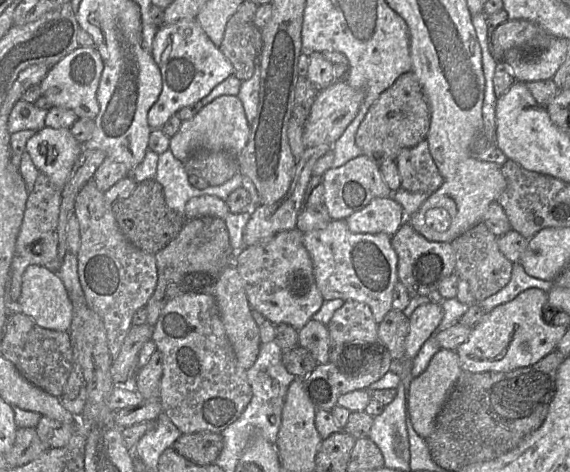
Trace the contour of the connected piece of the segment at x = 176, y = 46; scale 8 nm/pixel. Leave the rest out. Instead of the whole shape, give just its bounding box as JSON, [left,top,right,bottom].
[147,19,235,130]

